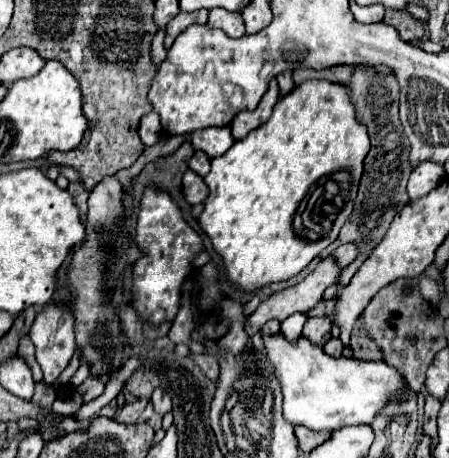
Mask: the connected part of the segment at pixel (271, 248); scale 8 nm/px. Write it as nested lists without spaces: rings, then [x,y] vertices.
[[[309,80],[303,82],[301,86],[297,86],[291,94],[283,96],[275,108],[271,118],[261,124],[257,130],[253,130],[247,138],[235,142],[223,156],[213,158],[211,160],[211,172],[205,176],[205,184],[209,188],[209,196],[203,202],[203,212],[199,216],[199,226],[201,230],[209,236],[215,252],[223,258],[223,266],[225,266],[225,274],[231,286],[243,290],[243,292],[255,292],[267,284],[273,282],[285,282],[289,278],[293,278],[295,274],[299,274],[315,256],[319,256],[319,252],[323,248],[327,248],[337,236],[341,226],[345,224],[345,220],[349,218],[351,210],[353,210],[353,200],[357,196],[357,186],[363,174],[363,160],[369,152],[369,136],[367,136],[367,128],[361,126],[355,118],[355,108],[349,100],[347,90],[341,84],[331,84],[325,80]]]

